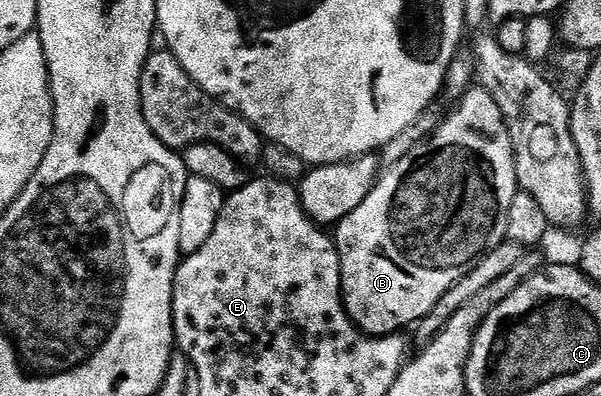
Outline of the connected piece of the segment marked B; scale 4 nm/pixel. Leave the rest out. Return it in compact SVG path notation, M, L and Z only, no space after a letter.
M470 87L456 107L451 115L444 116L428 140L378 178L367 201L355 213L336 224L345 308L366 335L396 335L404 332L404 327L420 323L451 285L462 279L486 251L504 243L509 234L507 213L511 213L511 201L519 190L513 134L495 97L485 87Z

